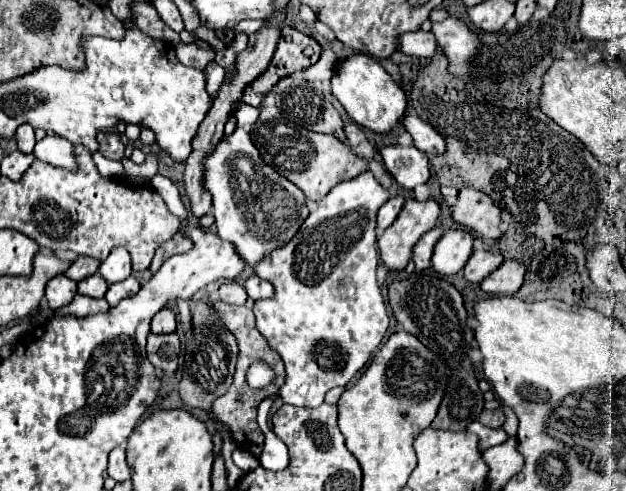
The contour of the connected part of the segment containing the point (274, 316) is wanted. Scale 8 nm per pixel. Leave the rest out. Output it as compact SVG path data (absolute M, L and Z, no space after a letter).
M363 171L355 179L335 185L319 201L319 207L305 219L297 235L285 247L273 251L271 259L267 257L255 265L255 275L267 279L275 287L275 297L255 301L253 313L257 317L259 333L285 363L285 385L279 391L283 403L309 409L319 407L325 393L333 387L345 387L383 341L389 327L389 317L375 275L379 263L375 227L377 211L389 197L391 193L371 171Z

